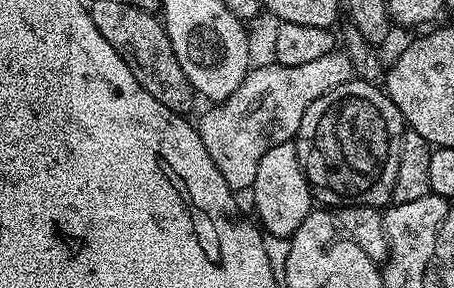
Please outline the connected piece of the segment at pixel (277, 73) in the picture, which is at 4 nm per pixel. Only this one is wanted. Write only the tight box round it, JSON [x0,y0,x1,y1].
[197,53,352,191]

